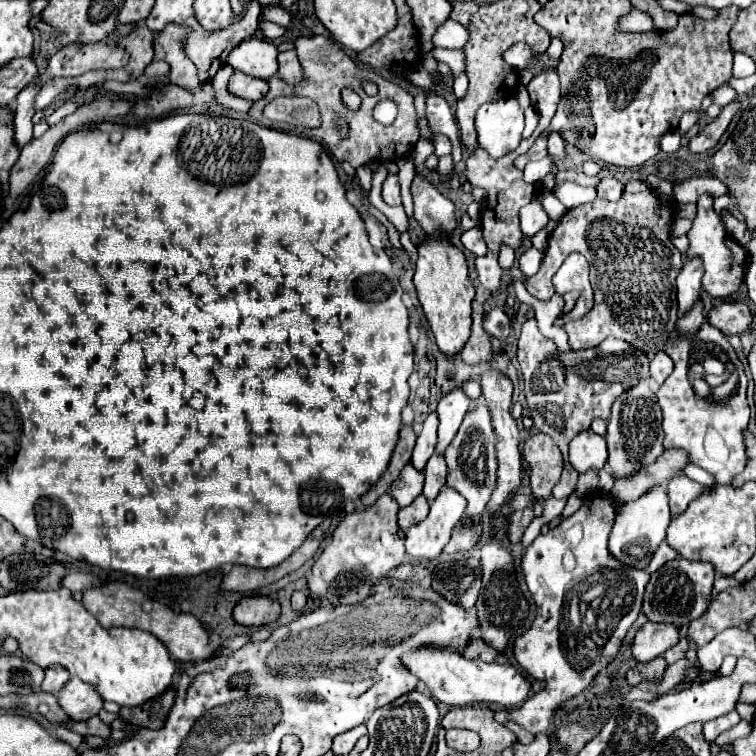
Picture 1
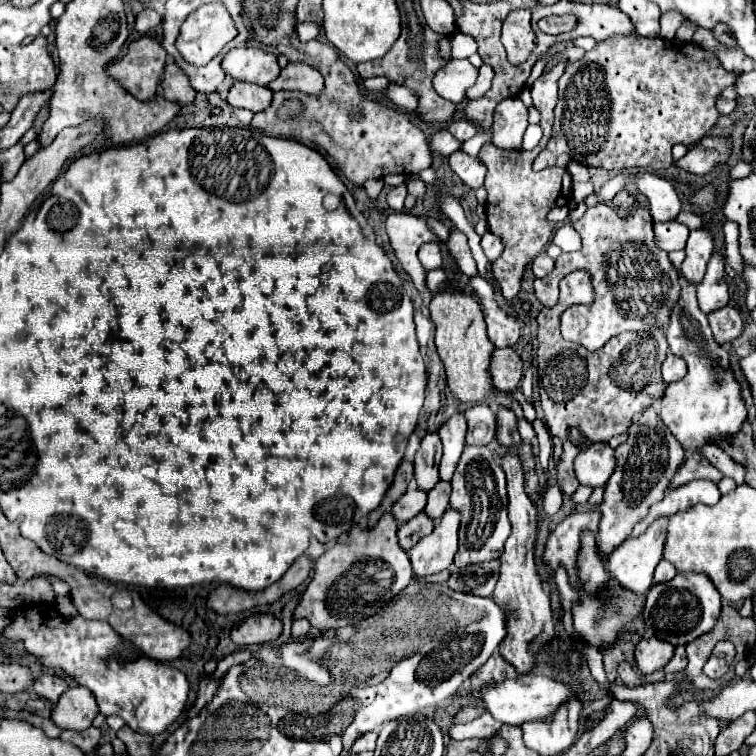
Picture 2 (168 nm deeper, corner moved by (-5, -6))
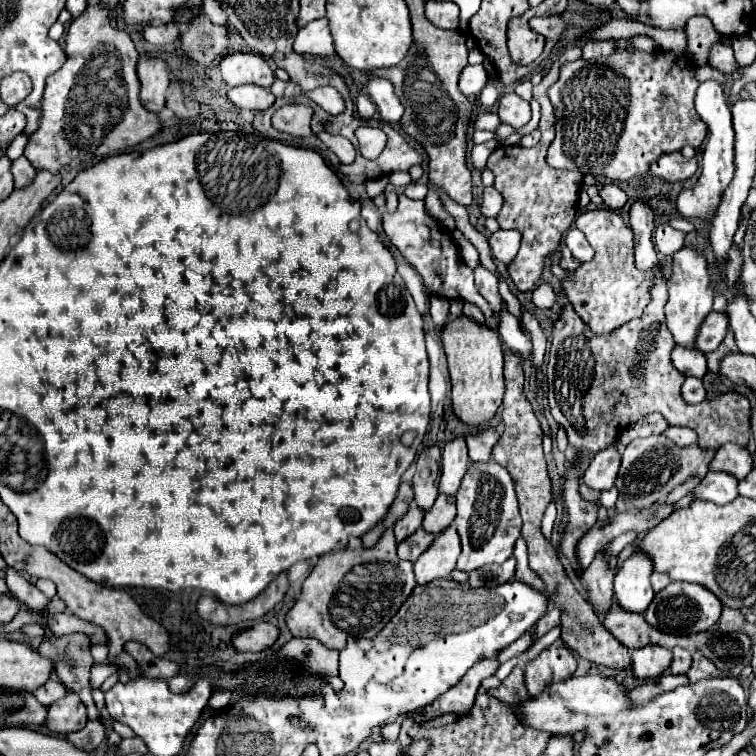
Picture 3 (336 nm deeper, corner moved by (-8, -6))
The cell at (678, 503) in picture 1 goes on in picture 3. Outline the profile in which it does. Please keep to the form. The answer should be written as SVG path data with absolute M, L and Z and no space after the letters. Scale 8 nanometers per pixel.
M708 473L700 481L700 485L692 489L692 495L694 499L700 499L700 501L712 501L716 505L724 505L724 503L730 503L738 495L736 483L738 479L732 475Z

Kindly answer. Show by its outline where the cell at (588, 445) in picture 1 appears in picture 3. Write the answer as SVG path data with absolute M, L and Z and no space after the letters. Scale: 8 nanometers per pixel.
M610 445L602 451L598 451L590 463L588 469L582 475L582 481L596 491L604 491L610 489L616 481L618 475L618 467L620 467L620 453L616 449L616 445Z

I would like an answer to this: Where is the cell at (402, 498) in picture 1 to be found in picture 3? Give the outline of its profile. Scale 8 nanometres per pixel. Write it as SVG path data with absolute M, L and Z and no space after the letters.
M412 505L408 509L408 513L404 517L400 517L394 525L394 533L396 533L396 541L404 541L404 537L408 537L410 533L414 533L420 525L422 525L422 517L424 517L424 509L418 509L418 505Z

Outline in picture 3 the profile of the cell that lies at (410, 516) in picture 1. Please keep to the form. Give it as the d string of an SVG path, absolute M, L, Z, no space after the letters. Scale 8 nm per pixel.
M422 527L416 529L416 533L412 533L410 537L406 537L400 545L398 545L398 557L400 559L408 559L408 561L416 561L420 557L420 553L434 541L432 533L426 533Z

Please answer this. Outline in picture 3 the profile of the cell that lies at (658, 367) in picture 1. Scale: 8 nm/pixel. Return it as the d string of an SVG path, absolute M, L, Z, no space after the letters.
M674 347L672 351L672 365L686 377L698 377L702 379L706 375L706 357L704 353L696 349L684 349L684 347Z

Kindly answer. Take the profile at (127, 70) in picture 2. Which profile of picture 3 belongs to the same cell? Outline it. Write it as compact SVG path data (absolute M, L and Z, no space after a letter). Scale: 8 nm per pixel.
M146 57L138 61L138 79L142 83L140 101L148 111L160 113L166 103L170 83L170 67L162 57Z

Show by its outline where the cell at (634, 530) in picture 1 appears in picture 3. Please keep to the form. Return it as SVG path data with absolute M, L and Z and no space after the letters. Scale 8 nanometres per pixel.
M638 551L620 563L614 577L614 593L618 593L618 603L634 613L644 613L654 597L650 575L654 571L648 553Z

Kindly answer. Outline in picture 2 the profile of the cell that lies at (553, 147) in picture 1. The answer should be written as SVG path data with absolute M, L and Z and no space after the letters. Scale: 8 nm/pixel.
M573 161L573 163L567 167L567 171L571 173L573 181L589 181L589 179L591 179L591 175L589 175L587 167L585 167L585 165L581 165L581 163L575 163L575 161Z

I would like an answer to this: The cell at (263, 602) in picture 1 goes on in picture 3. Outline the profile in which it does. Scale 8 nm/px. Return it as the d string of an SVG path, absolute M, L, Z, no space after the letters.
M256 623L246 631L240 631L232 637L236 651L266 651L278 639L280 629L272 623Z

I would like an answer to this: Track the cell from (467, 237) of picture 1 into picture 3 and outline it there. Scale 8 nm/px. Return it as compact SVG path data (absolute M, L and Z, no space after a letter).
M500 229L500 231L490 235L488 243L490 243L490 249L492 249L494 257L500 263L508 265L516 257L516 253L520 249L520 233L518 231L502 231Z

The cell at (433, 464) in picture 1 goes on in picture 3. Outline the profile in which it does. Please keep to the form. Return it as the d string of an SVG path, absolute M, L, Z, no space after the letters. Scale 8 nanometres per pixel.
M440 493L434 501L434 505L426 511L424 515L424 523L422 527L428 531L428 533L440 533L444 531L456 517L456 503L454 503L454 497L452 495L444 495Z

